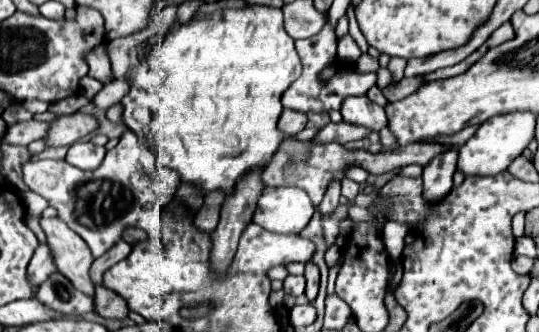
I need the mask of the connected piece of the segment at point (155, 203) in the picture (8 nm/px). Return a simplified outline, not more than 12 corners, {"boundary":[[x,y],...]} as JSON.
{"boundary":[[131,130],[97,170],[25,162],[95,258],[179,184]]}

